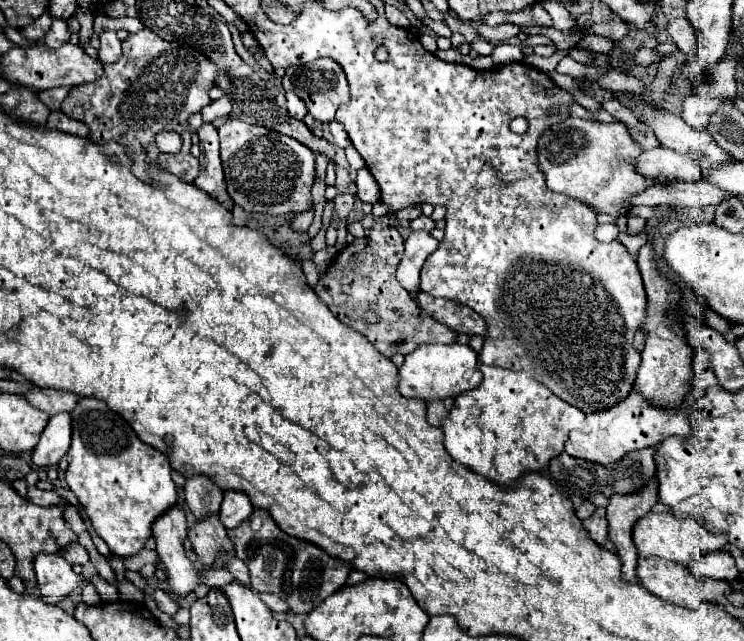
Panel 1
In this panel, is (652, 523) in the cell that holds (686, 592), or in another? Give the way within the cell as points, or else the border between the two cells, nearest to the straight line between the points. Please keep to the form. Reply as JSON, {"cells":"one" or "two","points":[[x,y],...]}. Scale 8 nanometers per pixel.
{"cells":"two","points":[[639,558],[658,557],[672,562],[677,562],[678,564],[682,564],[682,566],[689,567]]}

